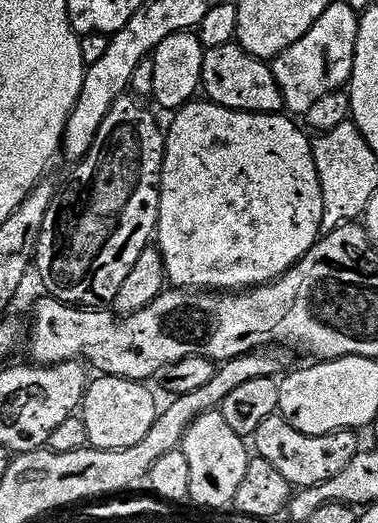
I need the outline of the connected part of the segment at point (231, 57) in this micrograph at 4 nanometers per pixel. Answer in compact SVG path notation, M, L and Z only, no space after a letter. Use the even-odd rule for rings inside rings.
M230 43L211 47L205 50L203 55L203 75L201 76L201 89L208 100L214 101L219 107L227 107L231 111L243 111L244 113L281 113L283 102L281 100L281 88L273 80L273 70L266 62L252 57L242 45Z

